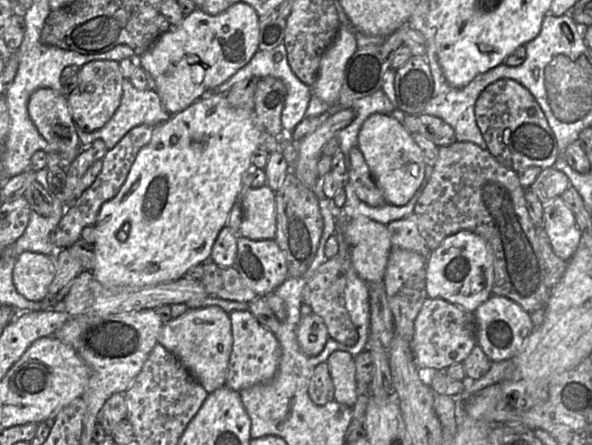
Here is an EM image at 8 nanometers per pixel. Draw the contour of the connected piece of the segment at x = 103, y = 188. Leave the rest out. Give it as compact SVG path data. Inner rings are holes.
M142 124L132 128L103 158L103 167L93 184L87 188L73 206L66 209L57 227L51 233L51 241L61 249L69 249L81 238L83 229L94 224L102 205L113 198L121 189L131 167L143 146L151 140L155 126Z

